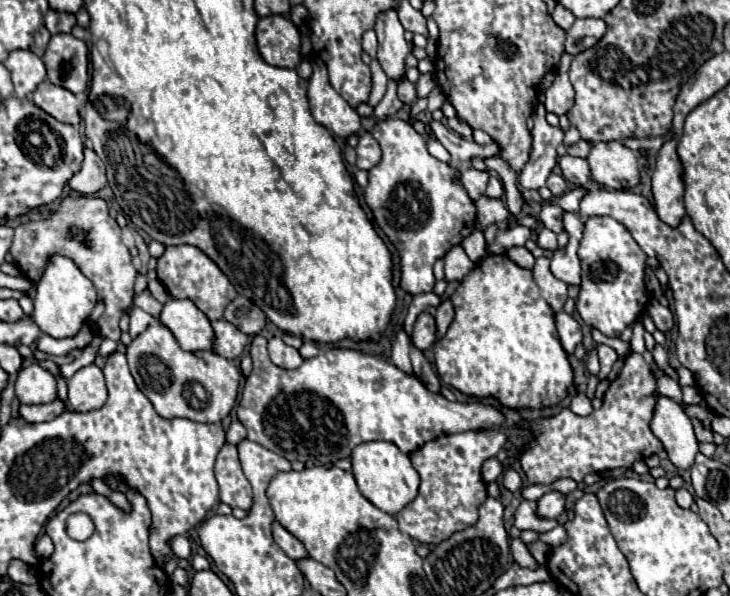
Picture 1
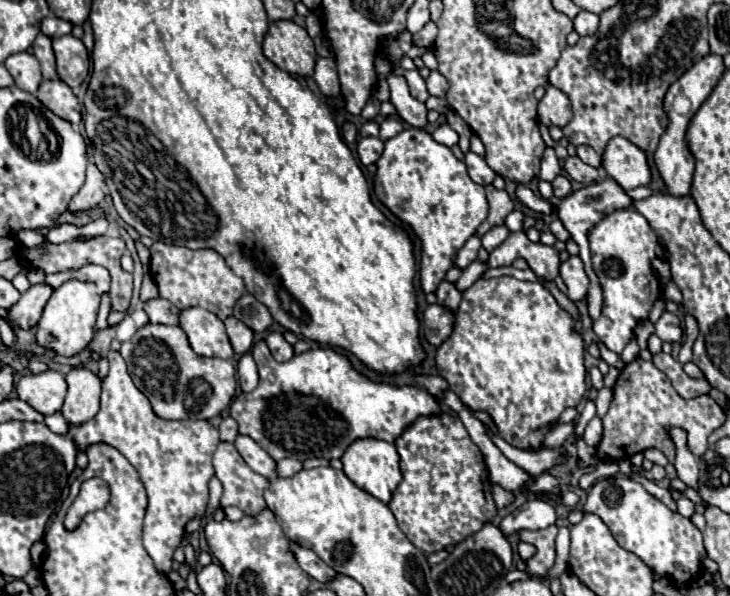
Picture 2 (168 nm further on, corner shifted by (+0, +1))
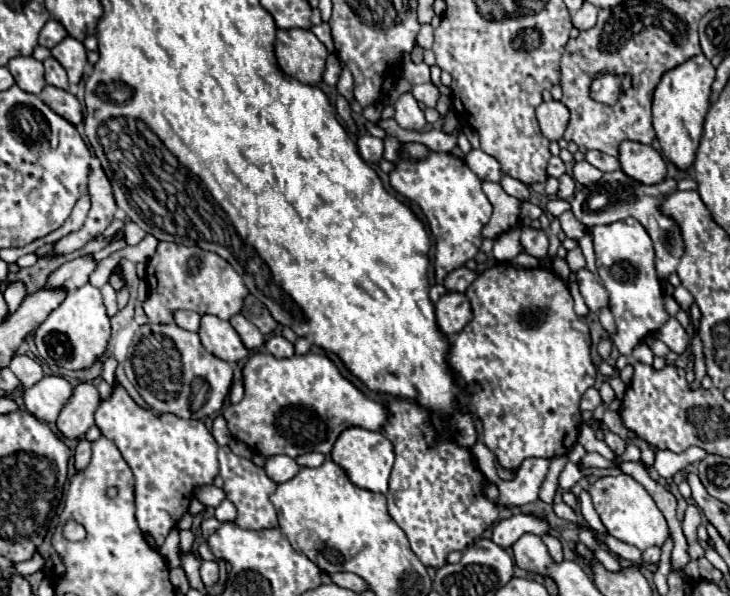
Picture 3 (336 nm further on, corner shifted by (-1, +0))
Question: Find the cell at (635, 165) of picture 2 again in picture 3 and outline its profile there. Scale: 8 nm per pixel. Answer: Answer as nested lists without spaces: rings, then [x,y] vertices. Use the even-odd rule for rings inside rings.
[[[625,141],[619,149],[621,169],[639,183],[655,185],[665,179],[667,163],[651,145],[643,145],[637,141]]]

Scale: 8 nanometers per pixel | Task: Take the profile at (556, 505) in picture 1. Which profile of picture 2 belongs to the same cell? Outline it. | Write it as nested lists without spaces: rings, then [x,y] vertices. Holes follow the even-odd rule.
[[[534,498],[534,500],[524,502],[516,512],[508,514],[500,522],[500,530],[506,536],[510,536],[510,534],[520,532],[520,530],[548,528],[554,522],[556,522],[556,510],[554,510],[554,506],[548,500],[544,500],[544,498]]]

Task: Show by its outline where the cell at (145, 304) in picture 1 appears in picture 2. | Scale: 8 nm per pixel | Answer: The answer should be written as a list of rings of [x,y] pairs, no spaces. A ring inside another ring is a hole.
[[[164,298],[144,302],[144,312],[152,324],[178,324],[178,308]]]

